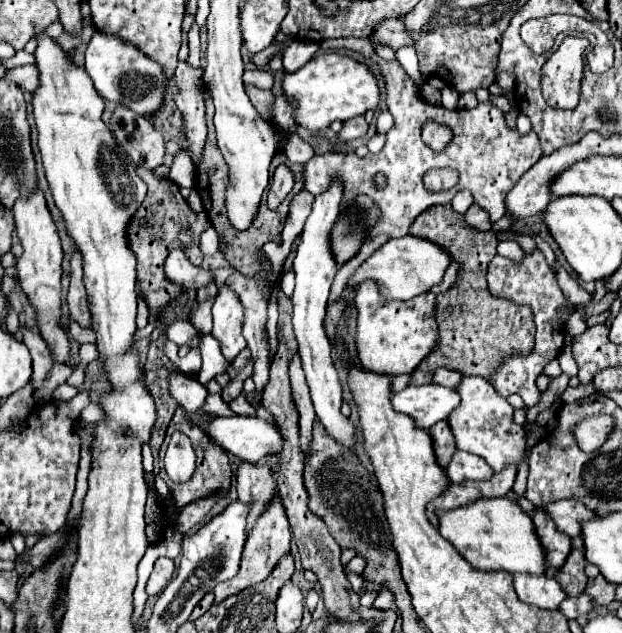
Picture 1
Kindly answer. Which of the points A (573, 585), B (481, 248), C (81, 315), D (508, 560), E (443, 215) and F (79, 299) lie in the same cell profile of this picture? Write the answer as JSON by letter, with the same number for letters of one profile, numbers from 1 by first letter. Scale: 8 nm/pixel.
{"A":1,"B":2,"C":3,"D":4,"E":2,"F":3}

